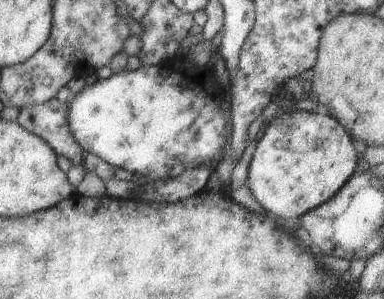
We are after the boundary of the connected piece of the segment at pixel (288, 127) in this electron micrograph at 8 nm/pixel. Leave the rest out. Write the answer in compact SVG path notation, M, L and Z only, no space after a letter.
M306 110L277 114L265 125L258 136L258 145L256 145L254 157L250 161L248 180L245 186L266 212L272 212L277 218L300 218L308 211L335 197L336 193L355 173L356 166L362 156L354 148L353 140L350 133L332 115L324 116Z

